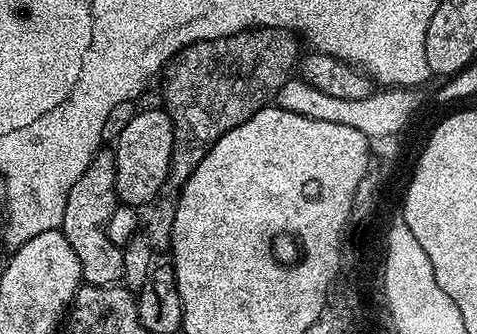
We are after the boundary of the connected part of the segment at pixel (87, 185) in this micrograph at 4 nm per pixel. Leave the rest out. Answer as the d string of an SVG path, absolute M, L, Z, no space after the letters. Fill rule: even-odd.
M101 148L90 160L78 184L70 188L62 231L81 265L81 276L89 286L115 286L124 276L124 251L107 235L107 225L118 205L116 197L116 156L111 149Z

